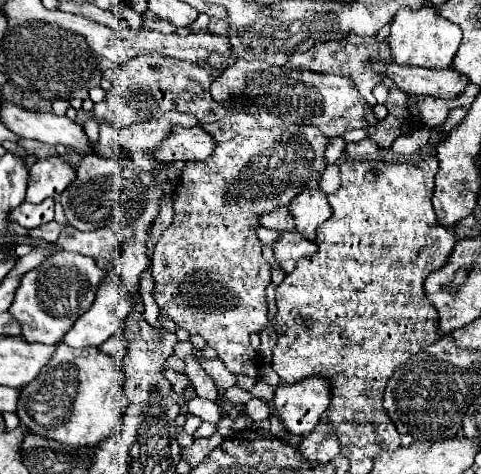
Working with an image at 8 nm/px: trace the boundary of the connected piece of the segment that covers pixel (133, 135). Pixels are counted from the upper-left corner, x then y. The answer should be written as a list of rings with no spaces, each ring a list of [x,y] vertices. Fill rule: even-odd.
[[[169,110],[161,118],[149,118],[147,122],[135,122],[129,124],[127,128],[117,130],[115,140],[125,150],[133,152],[131,158],[141,170],[155,170],[157,162],[153,162],[151,150],[169,134],[169,130],[177,125],[189,128],[200,124],[199,120],[191,114]]]

